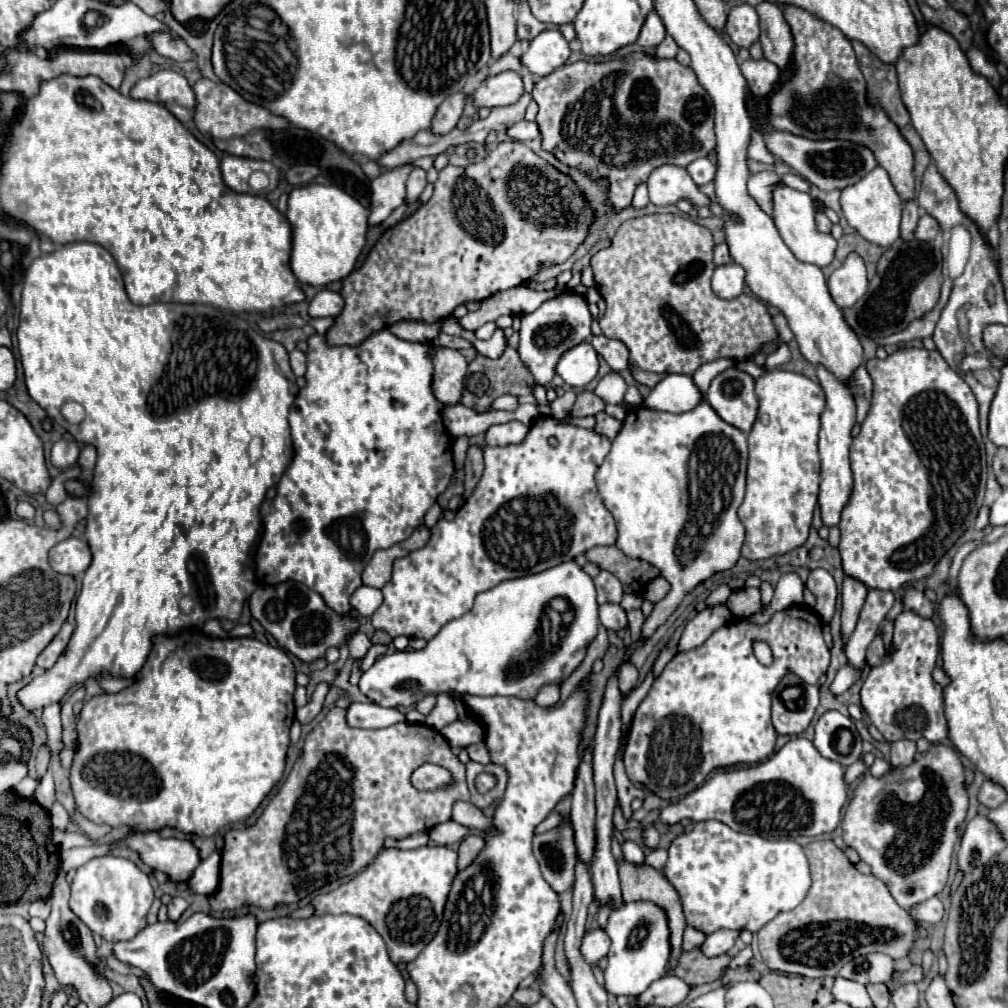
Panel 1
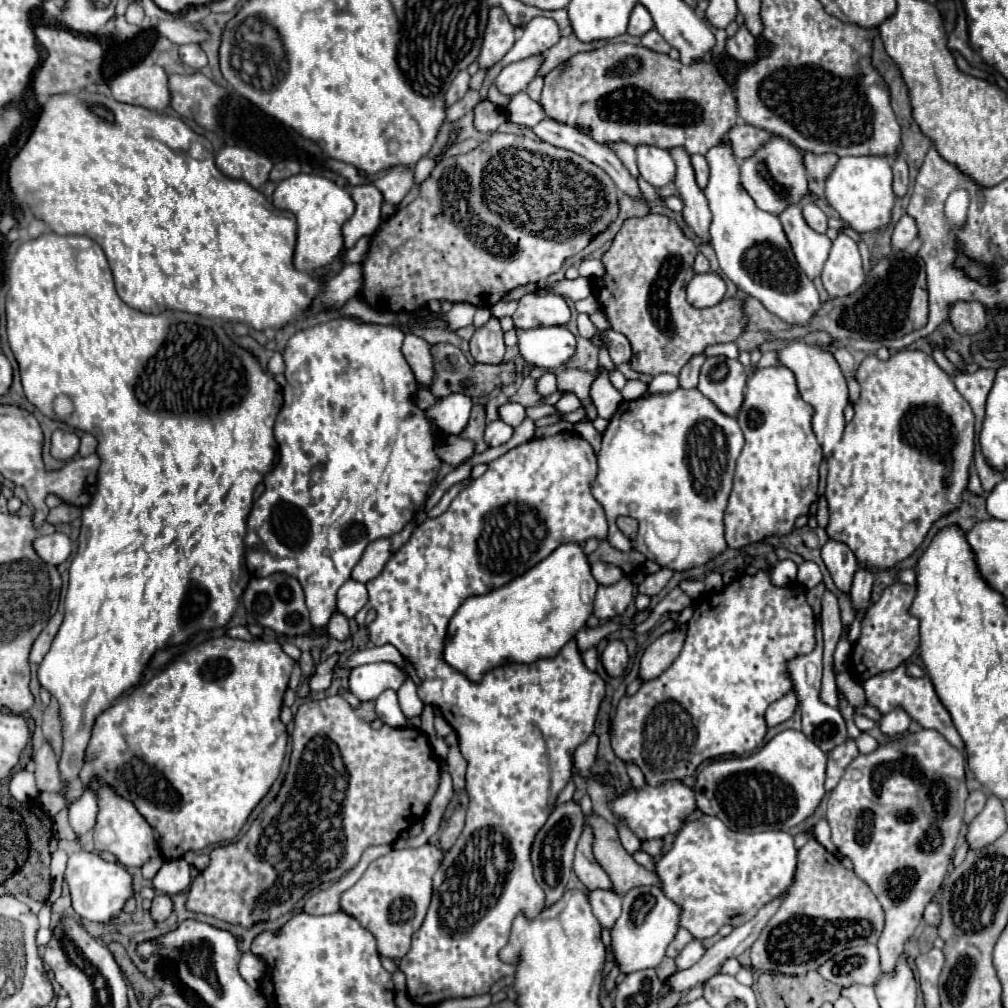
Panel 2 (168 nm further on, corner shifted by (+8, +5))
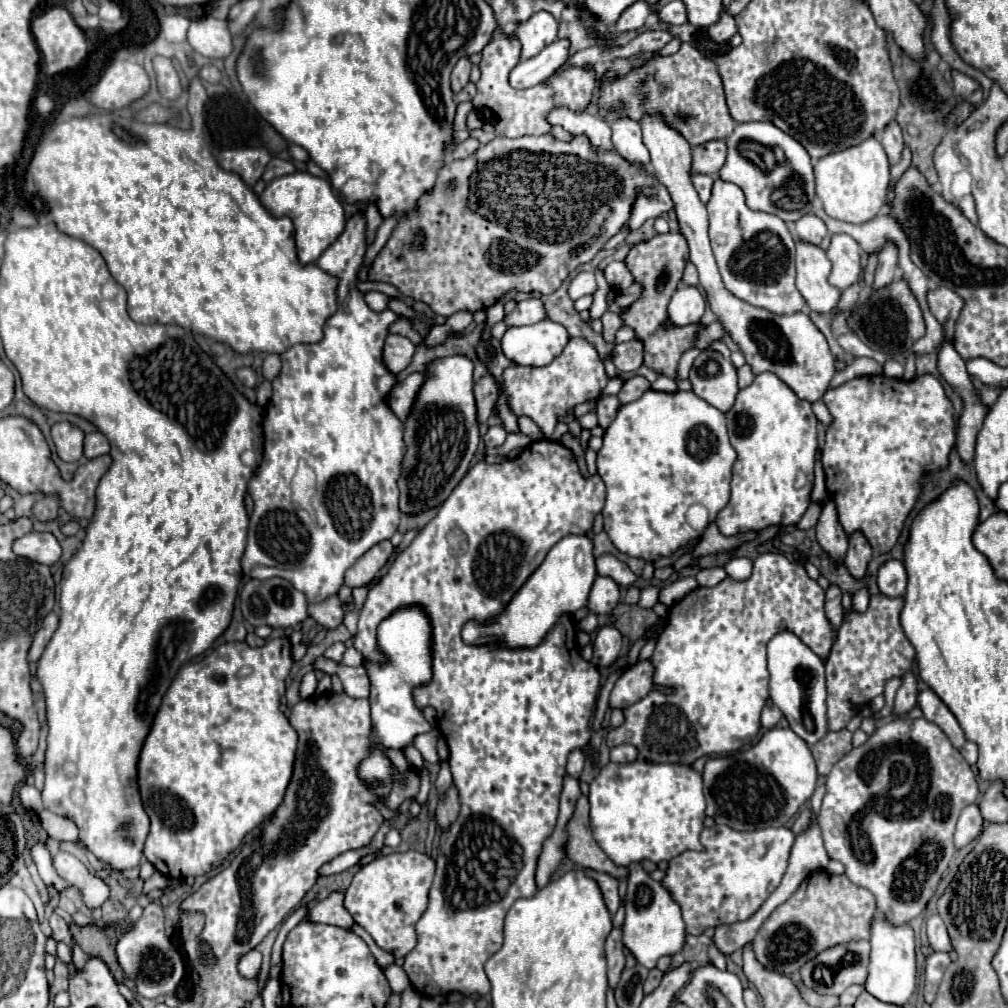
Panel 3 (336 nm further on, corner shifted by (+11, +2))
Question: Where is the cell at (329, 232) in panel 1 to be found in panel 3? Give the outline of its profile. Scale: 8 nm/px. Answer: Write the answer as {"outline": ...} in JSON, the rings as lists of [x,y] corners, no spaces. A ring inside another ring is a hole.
{"outline":[[[294,172],[272,180],[262,192],[260,200],[274,216],[290,216],[290,220],[294,222],[296,250],[302,264],[314,264],[318,256],[322,256],[322,252],[338,238],[346,224],[342,202],[334,194],[330,182],[308,172]]]}

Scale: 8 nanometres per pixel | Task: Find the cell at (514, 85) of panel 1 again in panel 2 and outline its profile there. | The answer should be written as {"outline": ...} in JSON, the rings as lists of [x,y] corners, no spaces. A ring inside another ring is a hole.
{"outline":[[[533,55],[523,61],[511,63],[503,67],[503,71],[497,75],[497,89],[505,95],[515,95],[519,91],[525,91],[527,85],[537,77],[539,67],[543,65],[543,55]]]}

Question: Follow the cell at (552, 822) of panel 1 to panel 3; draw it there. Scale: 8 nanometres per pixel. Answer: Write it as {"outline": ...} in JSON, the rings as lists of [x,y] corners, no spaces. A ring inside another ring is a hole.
{"outline":[[[572,750],[572,752],[570,752],[570,756],[568,756],[566,774],[568,774],[568,776],[572,776],[572,778],[580,778],[582,768],[584,768],[584,762],[586,762],[586,758],[584,758],[582,750]]]}

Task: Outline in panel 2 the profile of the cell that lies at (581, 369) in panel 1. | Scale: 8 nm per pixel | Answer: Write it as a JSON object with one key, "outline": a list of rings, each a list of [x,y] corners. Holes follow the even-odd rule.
{"outline":[[[563,325],[517,329],[521,357],[541,369],[557,369],[575,353],[575,337]]]}

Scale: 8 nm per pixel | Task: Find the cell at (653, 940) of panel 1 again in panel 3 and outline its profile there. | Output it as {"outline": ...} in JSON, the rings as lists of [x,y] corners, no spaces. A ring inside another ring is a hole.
{"outline":[[[632,864],[626,894],[626,918],[622,926],[622,944],[634,954],[638,964],[654,968],[662,956],[674,956],[676,952],[680,952],[684,940],[686,932],[680,906],[672,900],[670,892],[660,882],[650,880],[640,864]]]}

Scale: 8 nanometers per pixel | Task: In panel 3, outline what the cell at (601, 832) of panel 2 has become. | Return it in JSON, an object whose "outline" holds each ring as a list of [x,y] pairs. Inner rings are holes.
{"outline":[[[580,796],[576,804],[574,818],[568,822],[568,834],[570,840],[566,852],[576,866],[592,868],[596,872],[606,872],[618,880],[630,876],[628,868],[618,868],[618,864],[610,864],[610,858],[602,852],[602,848],[598,848],[598,842],[590,832],[590,804],[586,796]]]}

